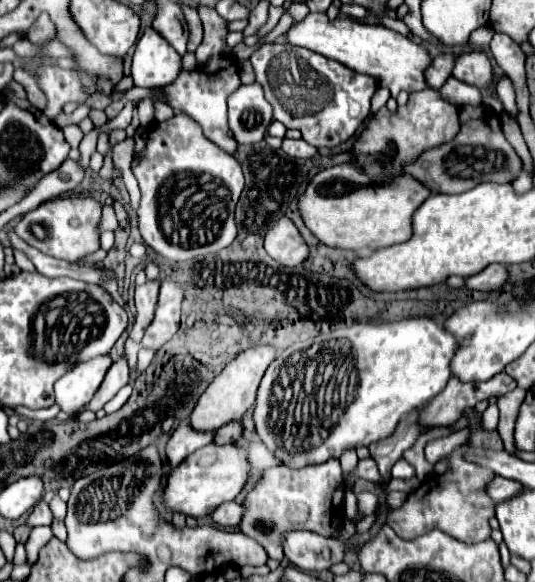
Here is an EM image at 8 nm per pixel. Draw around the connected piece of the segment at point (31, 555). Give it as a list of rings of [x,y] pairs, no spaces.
[[[37,526],[31,529],[31,535],[29,535],[29,541],[25,543],[25,549],[27,549],[27,563],[33,565],[37,561],[37,553],[43,545],[47,545],[51,541],[53,533],[51,533],[50,526]]]

